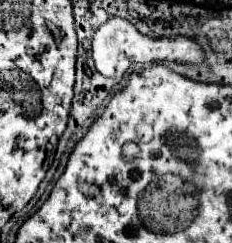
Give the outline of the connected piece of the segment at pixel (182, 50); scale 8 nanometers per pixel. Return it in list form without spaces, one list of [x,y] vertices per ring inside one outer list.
[[[109,18],[105,24],[99,26],[99,30],[93,36],[91,56],[93,56],[97,72],[107,78],[115,78],[115,80],[121,80],[125,76],[125,72],[131,68],[131,64],[175,60],[175,62],[199,66],[203,62],[203,52],[195,40],[185,38],[185,36],[179,36],[175,40],[173,38],[153,40],[149,36],[143,36],[131,22],[127,22],[123,18]]]

